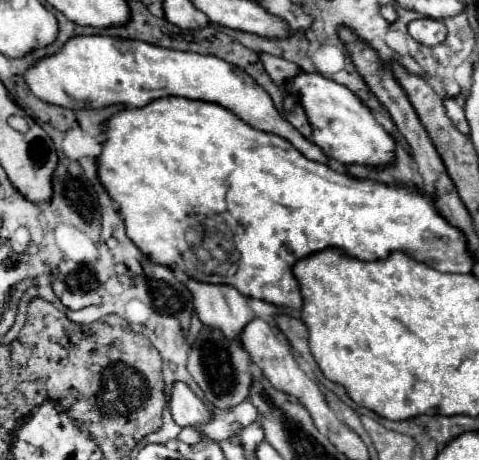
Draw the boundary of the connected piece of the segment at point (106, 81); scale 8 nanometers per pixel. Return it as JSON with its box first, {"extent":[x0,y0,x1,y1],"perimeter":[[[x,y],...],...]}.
{"extent":[26,35,328,163],"perimeter":[[[76,35],[64,47],[26,69],[28,89],[42,101],[64,109],[102,109],[110,105],[144,107],[162,97],[184,97],[194,101],[218,103],[238,115],[254,129],[284,137],[304,157],[326,163],[328,157],[308,139],[304,139],[272,105],[270,95],[240,67],[232,67],[220,57],[172,51],[144,41]]]}

